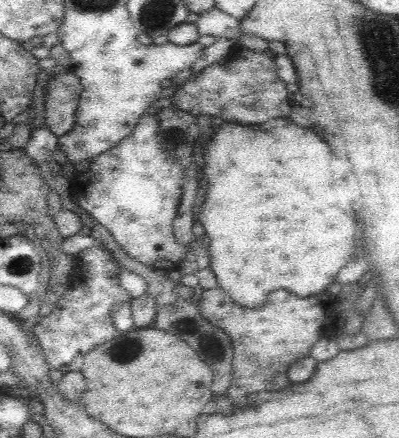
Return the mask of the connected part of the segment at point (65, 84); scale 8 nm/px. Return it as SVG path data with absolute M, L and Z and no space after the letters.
M75 73L53 75L44 91L45 127L57 137L71 131L75 125L77 104L82 85Z

